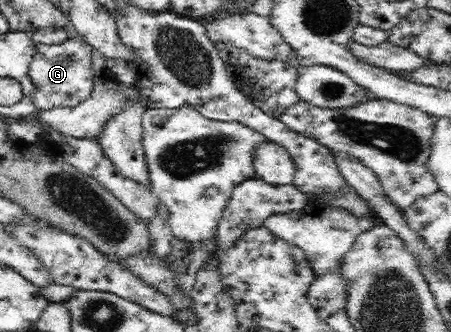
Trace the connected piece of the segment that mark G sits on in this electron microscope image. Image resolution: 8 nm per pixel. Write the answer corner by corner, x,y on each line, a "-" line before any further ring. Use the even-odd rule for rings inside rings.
80,36
69,37
58,44
37,44
29,75
33,84
32,100
39,112
59,108
74,108
89,99
94,78
94,56
92,45

